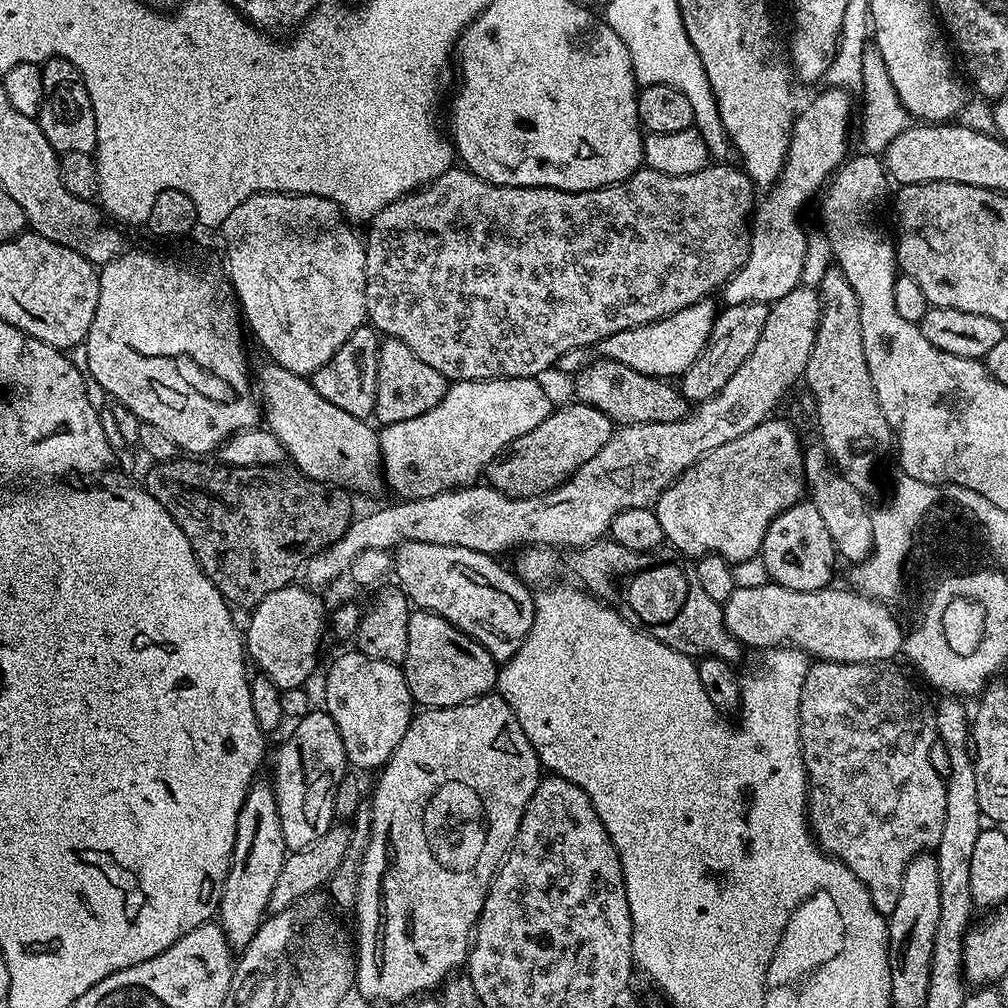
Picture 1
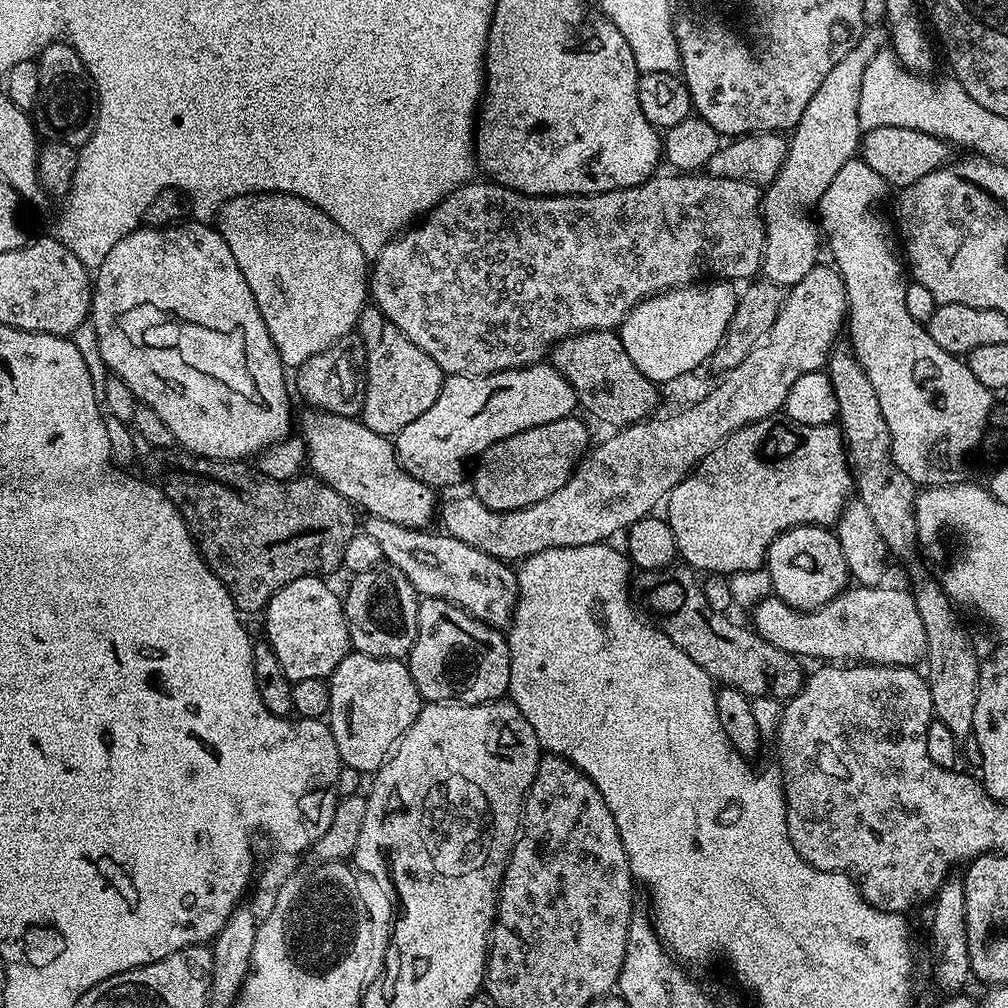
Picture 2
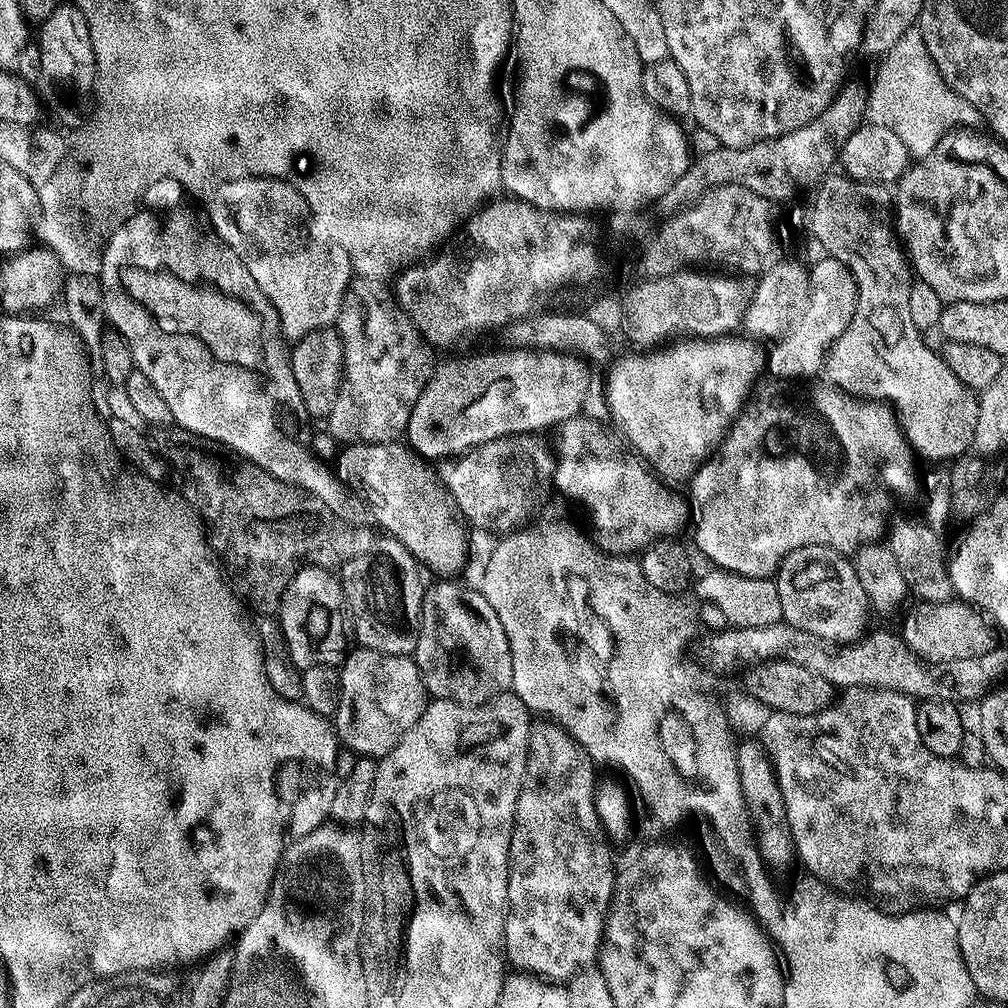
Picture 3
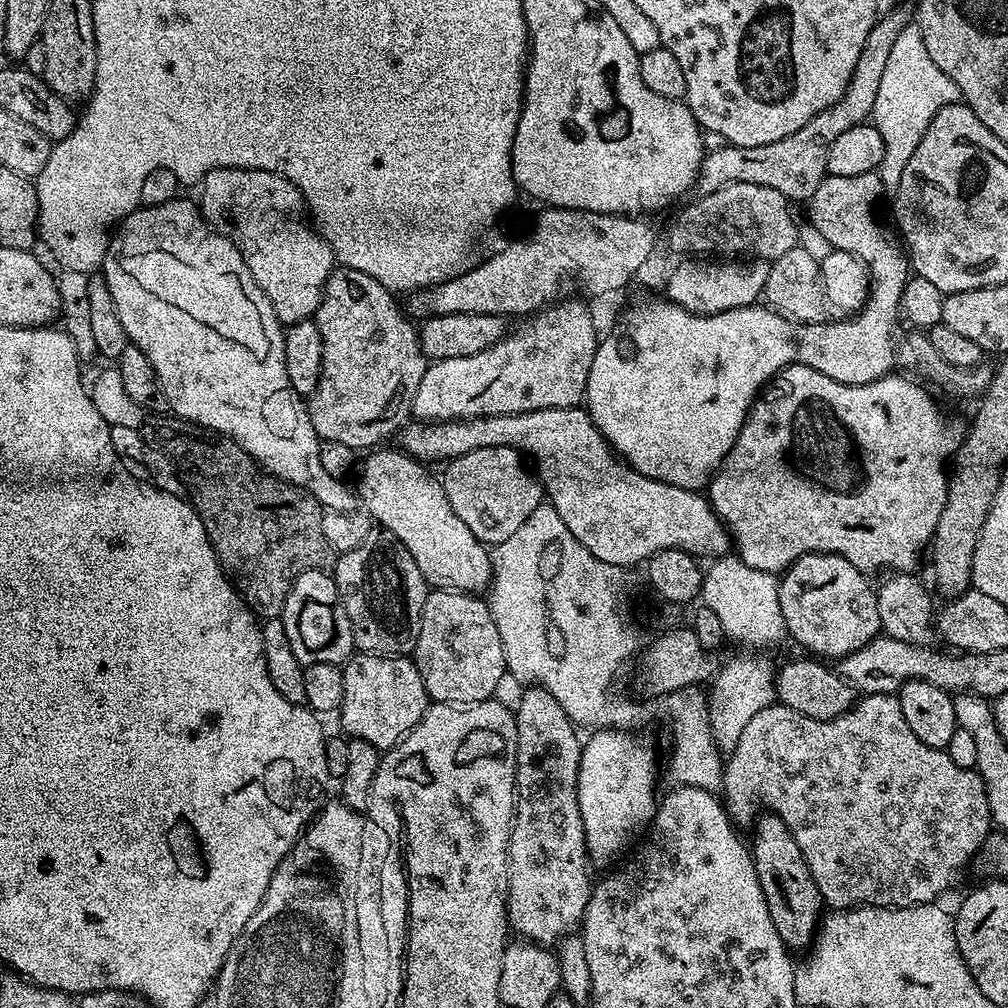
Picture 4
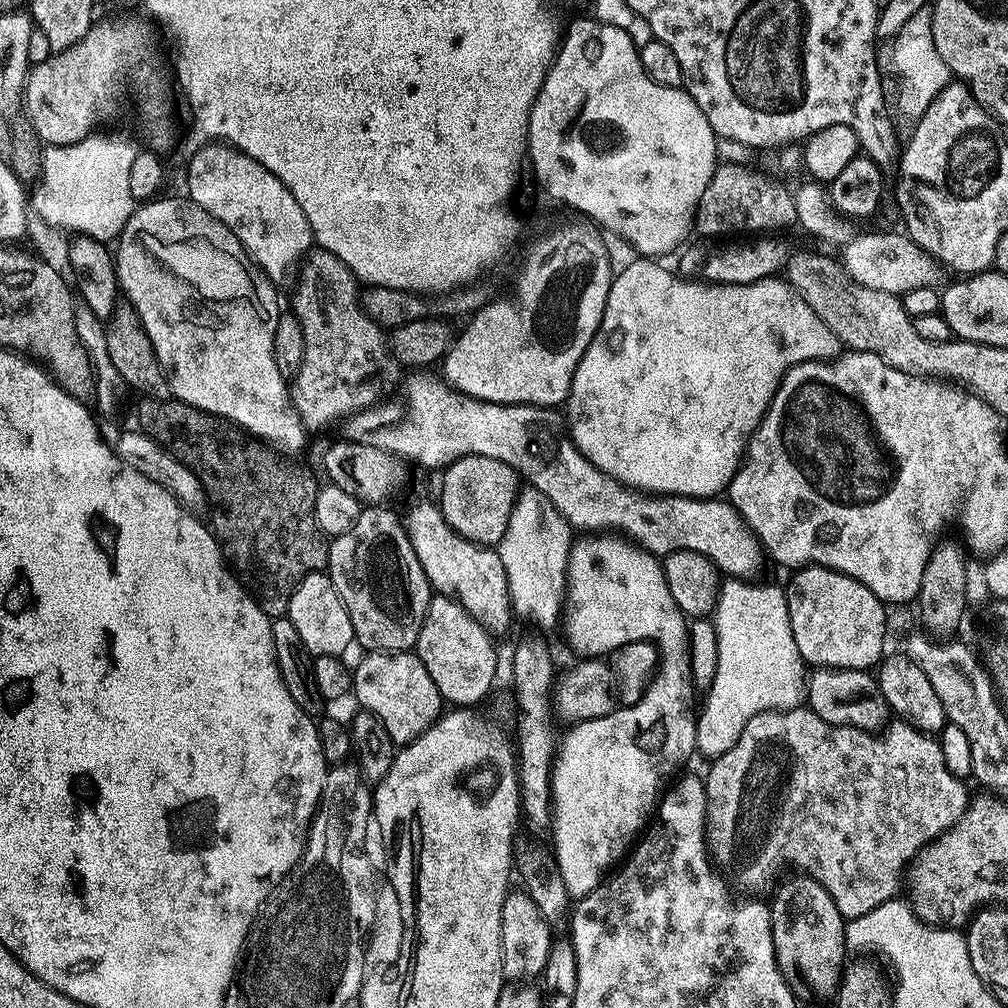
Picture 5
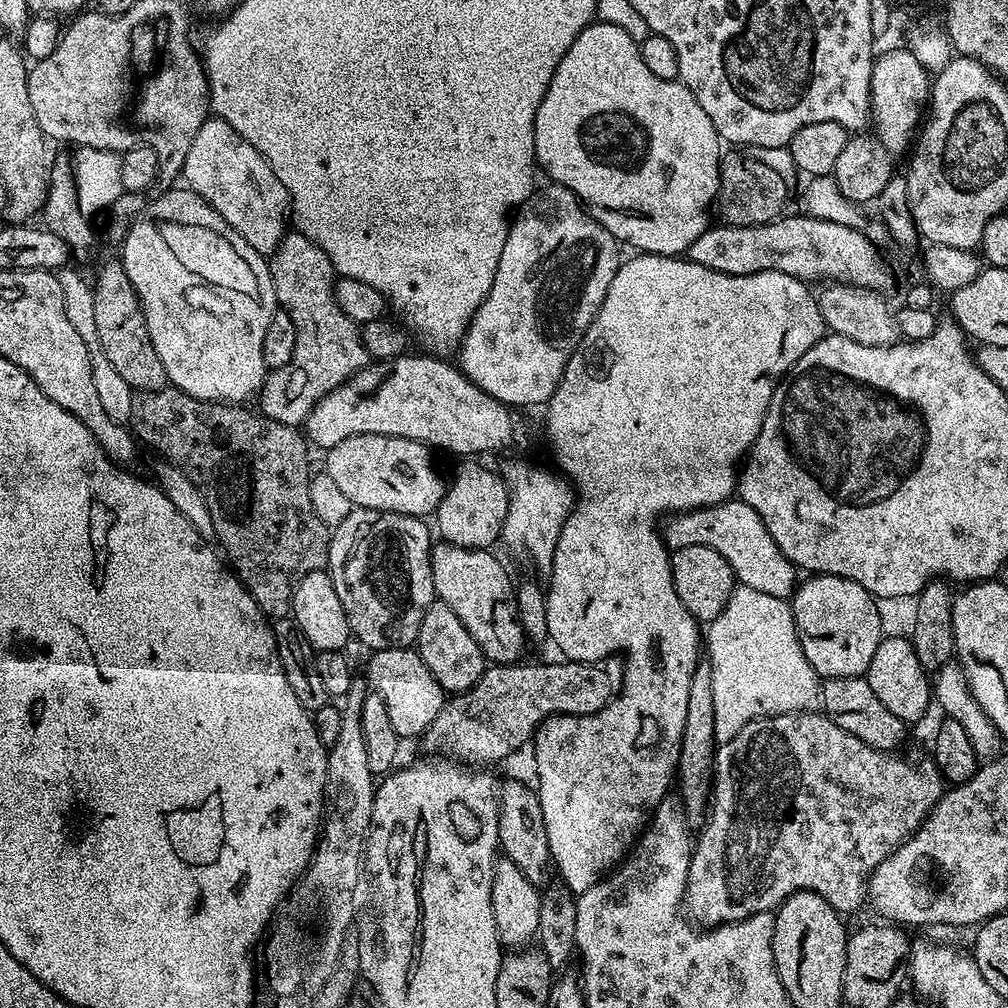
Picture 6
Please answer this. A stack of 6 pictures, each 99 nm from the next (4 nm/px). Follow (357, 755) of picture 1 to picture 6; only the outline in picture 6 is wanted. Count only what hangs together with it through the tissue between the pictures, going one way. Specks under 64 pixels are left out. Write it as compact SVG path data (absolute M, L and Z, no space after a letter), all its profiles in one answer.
M411 647L382 648L371 653L368 660L367 683L371 691L386 702L386 710L390 713L390 722L401 738L408 736L423 737L424 731L438 718L444 709L446 693L440 683L426 670L426 662L422 662L419 652Z

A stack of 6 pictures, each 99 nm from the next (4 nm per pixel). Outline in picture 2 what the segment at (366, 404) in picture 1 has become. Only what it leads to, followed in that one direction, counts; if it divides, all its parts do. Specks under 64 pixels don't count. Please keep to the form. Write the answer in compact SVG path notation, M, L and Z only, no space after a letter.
M359 342L338 343L332 345L331 348L322 350L322 354L314 354L314 358L306 358L306 362L302 362L300 367L295 369L296 384L294 380L294 388L300 391L300 396L308 404L313 404L313 409L329 412L335 416L350 416L353 418L361 415L364 406L364 394L362 385L365 383L366 376L364 373L364 346Z

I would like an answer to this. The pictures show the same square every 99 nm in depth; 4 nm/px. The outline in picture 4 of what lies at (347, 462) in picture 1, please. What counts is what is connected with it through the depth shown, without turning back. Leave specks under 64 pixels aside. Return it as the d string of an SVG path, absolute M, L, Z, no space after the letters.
M384 450L369 451L360 468L358 496L367 515L381 529L393 532L398 542L410 550L418 570L433 589L483 593L483 588L485 591L492 583L489 549L474 538L466 522L454 514L437 473L435 476L427 463L403 450L380 451Z

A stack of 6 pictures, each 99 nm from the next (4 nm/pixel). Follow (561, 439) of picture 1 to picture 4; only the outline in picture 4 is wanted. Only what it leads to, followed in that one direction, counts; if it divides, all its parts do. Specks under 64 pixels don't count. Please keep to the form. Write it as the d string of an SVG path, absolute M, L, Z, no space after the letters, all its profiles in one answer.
M482 446L478 450L470 450L466 454L455 456L454 459L447 461L445 468L448 469L445 470L444 476L442 472L442 483L446 498L450 498L454 514L458 514L462 522L466 522L470 534L474 534L474 538L478 538L485 546L506 542L506 538L510 538L510 534L515 534L518 526L522 526L522 522L526 522L526 518L530 518L530 514L534 514L534 510L538 510L538 506L545 503L544 485L530 471L525 457L517 448Z

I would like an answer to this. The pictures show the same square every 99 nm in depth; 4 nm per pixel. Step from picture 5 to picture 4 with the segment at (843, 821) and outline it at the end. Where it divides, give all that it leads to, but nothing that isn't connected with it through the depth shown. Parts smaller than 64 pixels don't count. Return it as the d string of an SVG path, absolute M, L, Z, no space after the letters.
M874 694L873 696L864 696L857 699L848 711L841 714L838 718L833 720L815 720L809 716L804 716L800 712L795 712L793 708L787 708L782 703L774 702L769 708L758 710L758 714L754 714L754 718L750 718L750 722L746 722L746 730L742 730L742 738L738 738L738 742L730 749L730 755L727 757L724 765L724 783L722 785L723 799L726 801L726 811L733 823L733 825L741 826L740 824L751 825L757 819L758 811L756 812L756 804L765 804L765 809L771 810L775 815L780 816L782 822L786 822L786 826L790 830L790 834L794 838L794 842L798 842L798 850L802 850L806 866L810 870L810 874L814 878L814 882L818 886L823 903L829 904L829 909L832 910L847 910L857 906L867 906L870 908L913 908L916 904L930 904L939 901L940 895L955 882L960 876L960 871L967 866L971 860L977 859L978 853L983 849L984 843L988 840L990 829L988 826L993 823L992 816L988 810L987 794L984 789L983 778L979 773L971 768L963 769L962 766L956 766L954 762L948 757L947 751L939 748L931 748L926 746L926 742L922 742L922 738L918 738L918 734L914 734L914 730L910 730L909 724L906 723L906 714L902 714L902 706L899 699L895 695L883 696L882 694Z

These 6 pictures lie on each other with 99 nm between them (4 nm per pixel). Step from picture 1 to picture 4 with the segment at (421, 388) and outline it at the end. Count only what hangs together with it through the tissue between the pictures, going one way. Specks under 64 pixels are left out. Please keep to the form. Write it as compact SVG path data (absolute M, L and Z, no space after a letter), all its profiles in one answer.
M340 266L330 274L330 278L324 287L324 299L321 300L314 317L318 330L322 334L322 374L320 375L320 381L318 382L316 391L307 397L306 400L308 413L310 414L310 422L314 426L316 433L320 436L321 441L342 442L342 446L350 446L353 450L360 450L360 448L364 448L363 450L372 450L377 446L383 445L380 444L383 440L390 439L391 436L395 434L396 428L398 432L398 430L405 427L406 421L410 416L412 399L418 390L418 382L422 382L430 360L420 349L420 333L417 325L409 319L405 309L401 307L401 305L400 308L396 305L395 298L397 299L386 286L382 286L382 282L370 278L370 274L362 274L362 270L354 270L353 268Z

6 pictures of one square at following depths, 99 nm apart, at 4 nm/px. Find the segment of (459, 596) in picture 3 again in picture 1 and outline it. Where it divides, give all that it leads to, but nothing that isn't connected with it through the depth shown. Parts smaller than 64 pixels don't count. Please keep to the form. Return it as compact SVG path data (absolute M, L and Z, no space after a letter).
M423 610L408 613L408 641L402 667L413 701L424 708L449 708L467 704L469 700L476 700L479 696L487 696L495 689L498 675L497 660L480 643L446 622L446 618Z

